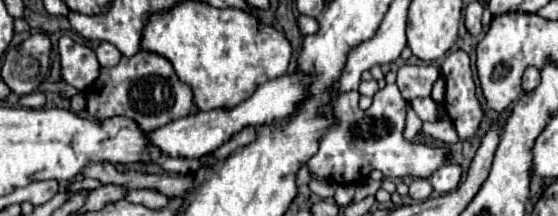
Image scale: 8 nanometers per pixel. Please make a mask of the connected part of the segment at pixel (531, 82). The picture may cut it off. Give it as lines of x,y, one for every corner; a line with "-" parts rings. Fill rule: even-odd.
526,67
524,75
522,75
522,89
532,91
532,89
536,89
538,81
540,81
540,71
536,67

